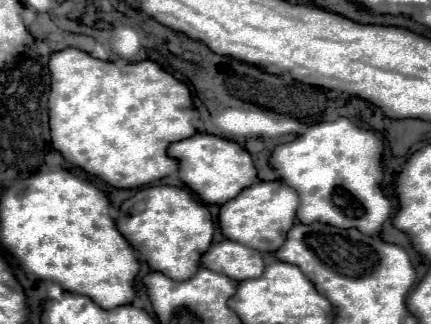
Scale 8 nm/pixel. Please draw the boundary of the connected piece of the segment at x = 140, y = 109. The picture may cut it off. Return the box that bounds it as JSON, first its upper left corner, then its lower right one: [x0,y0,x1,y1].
[48,49,196,189]

